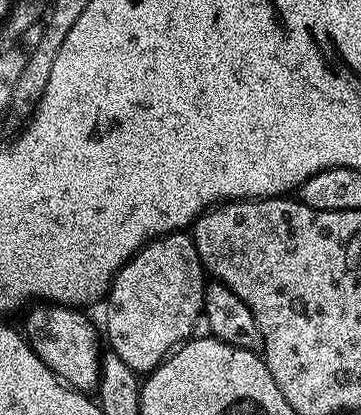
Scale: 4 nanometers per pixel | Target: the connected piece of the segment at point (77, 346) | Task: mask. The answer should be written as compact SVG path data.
M36 302L23 313L24 324L22 323L22 335L27 340L28 345L34 350L50 370L63 384L69 384L74 390L85 394L92 394L97 391L100 383L100 358L102 355L102 336L96 333L94 325L88 321L87 311L81 310L76 306L66 304L54 304L51 302Z

